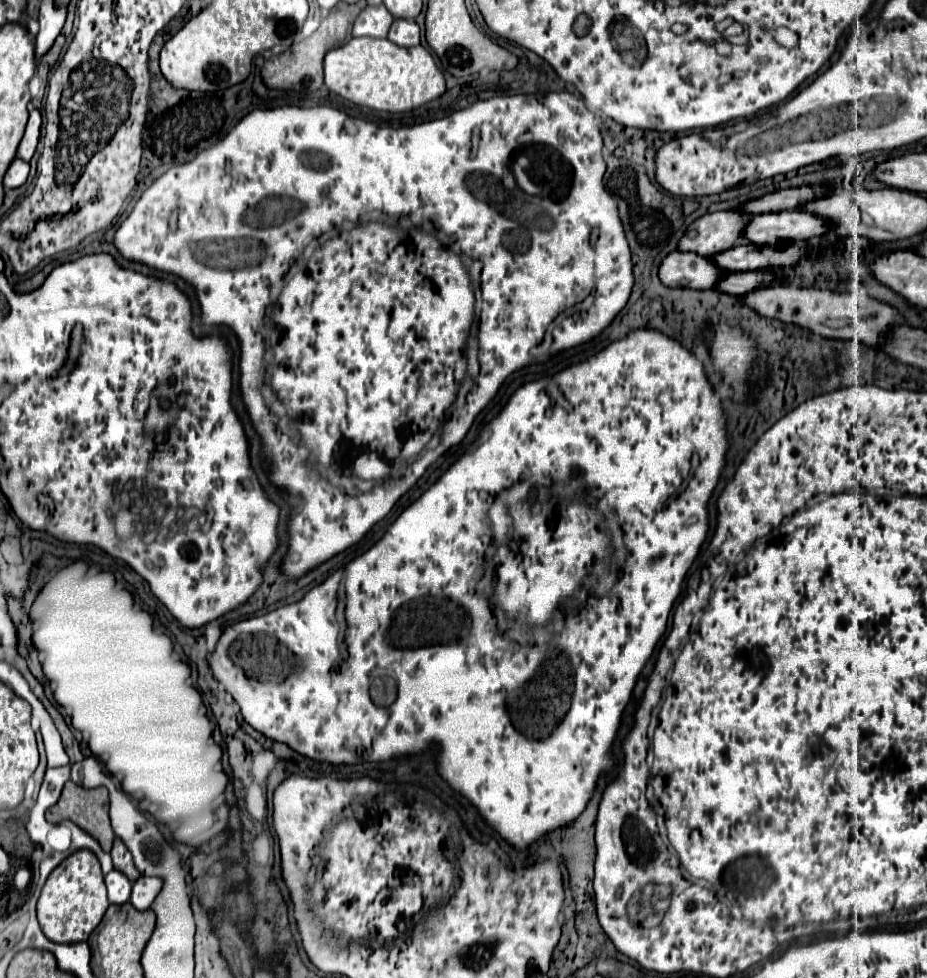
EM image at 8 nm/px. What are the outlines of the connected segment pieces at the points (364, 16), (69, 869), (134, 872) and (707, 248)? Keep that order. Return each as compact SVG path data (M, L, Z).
M384 5L366 7L354 21L354 37L386 37L394 17L386 11Z
M80 849L68 855L48 877L38 899L38 923L48 939L54 943L80 943L90 937L96 925L102 921L110 901L104 885L104 873L96 855L88 849Z
M114 839L114 847L112 847L110 855L112 855L112 861L114 861L114 869L126 873L126 877L130 881L136 881L140 877L138 869L134 867L134 861L132 861L130 851L126 851L126 845L120 839Z
M718 211L706 213L696 219L678 241L678 251L692 251L702 257L712 257L718 251L726 251L742 237L742 227L748 223L748 217L742 219L736 211Z

